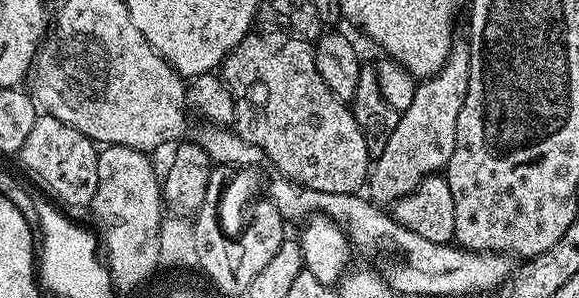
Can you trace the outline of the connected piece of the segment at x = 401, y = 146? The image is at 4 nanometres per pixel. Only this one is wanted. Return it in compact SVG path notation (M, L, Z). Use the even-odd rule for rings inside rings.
M452 41L443 67L433 77L418 83L413 104L401 111L397 128L393 128L389 144L385 144L385 152L374 159L369 170L369 194L376 203L394 204L399 198L409 196L421 180L430 174L440 173L446 167L449 156L453 156L457 115L461 112L461 104L465 104L465 92L469 92L471 67L470 41L459 41Z

